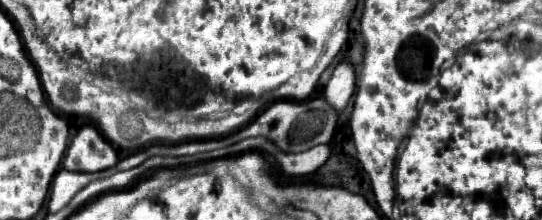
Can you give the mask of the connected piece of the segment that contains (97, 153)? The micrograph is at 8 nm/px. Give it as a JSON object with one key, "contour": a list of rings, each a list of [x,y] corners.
{"contour":[[[86,124],[72,138],[62,168],[72,172],[102,172],[114,168],[116,162],[118,154],[112,144],[92,124]]]}

